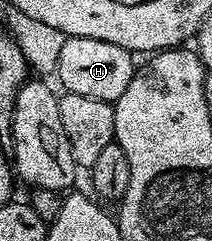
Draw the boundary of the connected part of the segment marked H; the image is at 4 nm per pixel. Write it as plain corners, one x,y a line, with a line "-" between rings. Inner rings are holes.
68,37
58,56
54,72
60,78
63,90
67,93
82,93
82,97
94,97
94,101
106,101
115,104
122,93
126,93
126,85
130,85
137,64
132,63
133,52
125,47
114,45
110,41
98,41
94,37

